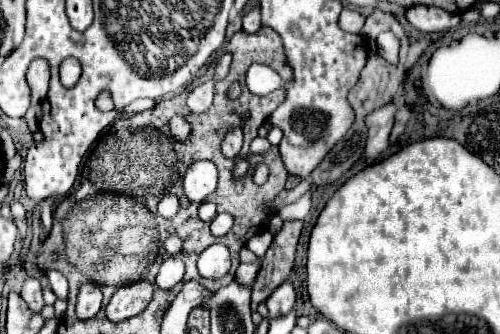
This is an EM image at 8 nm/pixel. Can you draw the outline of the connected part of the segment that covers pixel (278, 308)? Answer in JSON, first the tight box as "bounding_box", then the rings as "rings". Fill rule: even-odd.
{"bounding_box":[266,281,296,317],"rings":[[[290,281],[282,283],[268,299],[266,299],[266,305],[268,305],[268,311],[270,311],[270,317],[278,317],[278,315],[286,315],[296,303],[296,293],[294,293],[294,287]]]}

